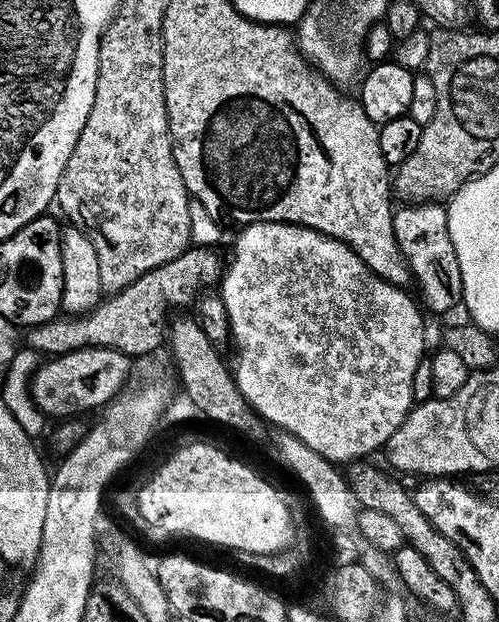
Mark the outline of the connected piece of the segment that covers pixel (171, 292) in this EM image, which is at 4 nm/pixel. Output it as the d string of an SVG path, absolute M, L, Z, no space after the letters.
M190 247L178 259L170 259L170 263L162 263L146 275L134 279L122 291L105 296L88 313L77 313L75 315L57 315L52 321L41 325L33 325L27 330L27 348L32 349L39 355L47 355L49 358L60 357L70 351L79 349L113 349L122 351L130 359L147 358L160 344L166 341L166 326L169 324L168 305L172 309L180 309L183 305L191 306L201 296L200 285L215 286L219 282L225 268L225 262L220 262L217 250L212 247Z

